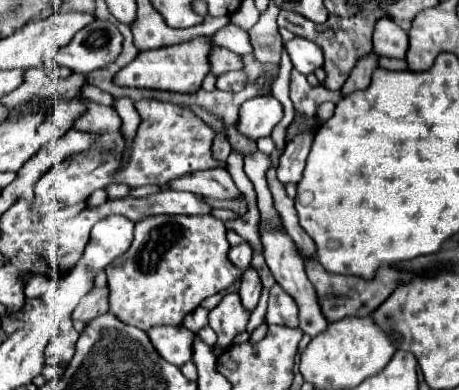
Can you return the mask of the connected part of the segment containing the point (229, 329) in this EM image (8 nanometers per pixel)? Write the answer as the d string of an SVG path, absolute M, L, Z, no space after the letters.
M226 294L222 298L222 302L214 310L210 310L210 314L208 314L210 326L218 336L218 346L228 348L232 338L246 330L248 318L250 318L250 314L248 314L248 310L244 310L240 296Z

